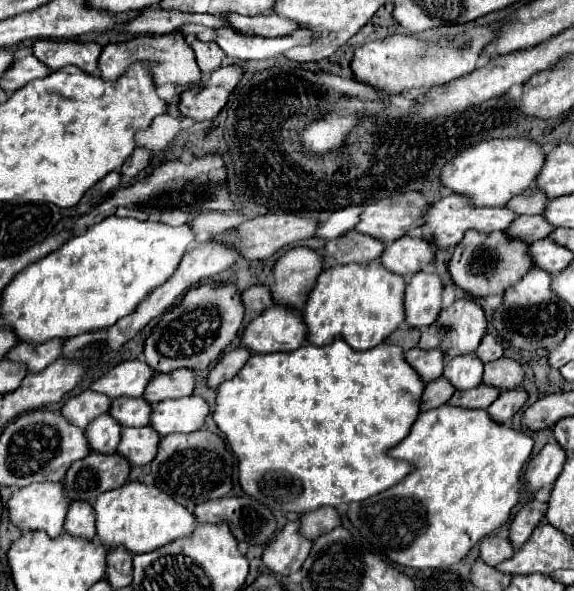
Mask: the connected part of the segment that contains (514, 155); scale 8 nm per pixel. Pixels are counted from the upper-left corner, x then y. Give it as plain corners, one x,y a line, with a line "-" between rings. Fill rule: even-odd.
504,138
504,140
486,140
464,152
460,152
450,164
444,166
442,184
450,192
462,192
470,196
474,204
480,206
504,206
510,198
518,196
534,184
542,166
544,150
538,142
528,138

